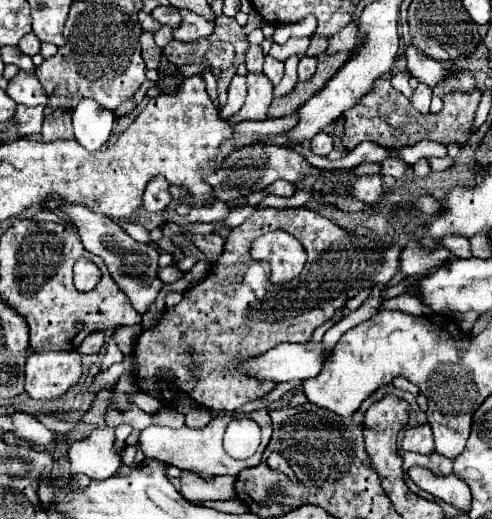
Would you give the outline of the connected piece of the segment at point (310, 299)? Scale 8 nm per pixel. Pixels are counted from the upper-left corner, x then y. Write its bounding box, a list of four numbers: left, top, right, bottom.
[134,208,402,410]

